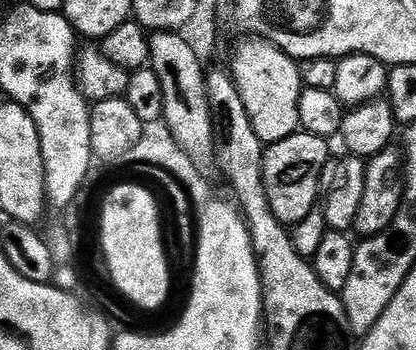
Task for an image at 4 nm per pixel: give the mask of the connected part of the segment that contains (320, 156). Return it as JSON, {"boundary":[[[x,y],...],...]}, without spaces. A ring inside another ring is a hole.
{"boundary":[[[298,131],[294,135],[265,148],[264,186],[266,187],[266,195],[270,199],[270,211],[274,211],[274,215],[278,215],[278,219],[284,225],[289,227],[297,225],[302,219],[306,219],[306,215],[310,215],[312,209],[317,208],[322,197],[320,176],[323,175],[324,168],[328,165],[328,145],[329,142],[325,138],[313,133]]]}

